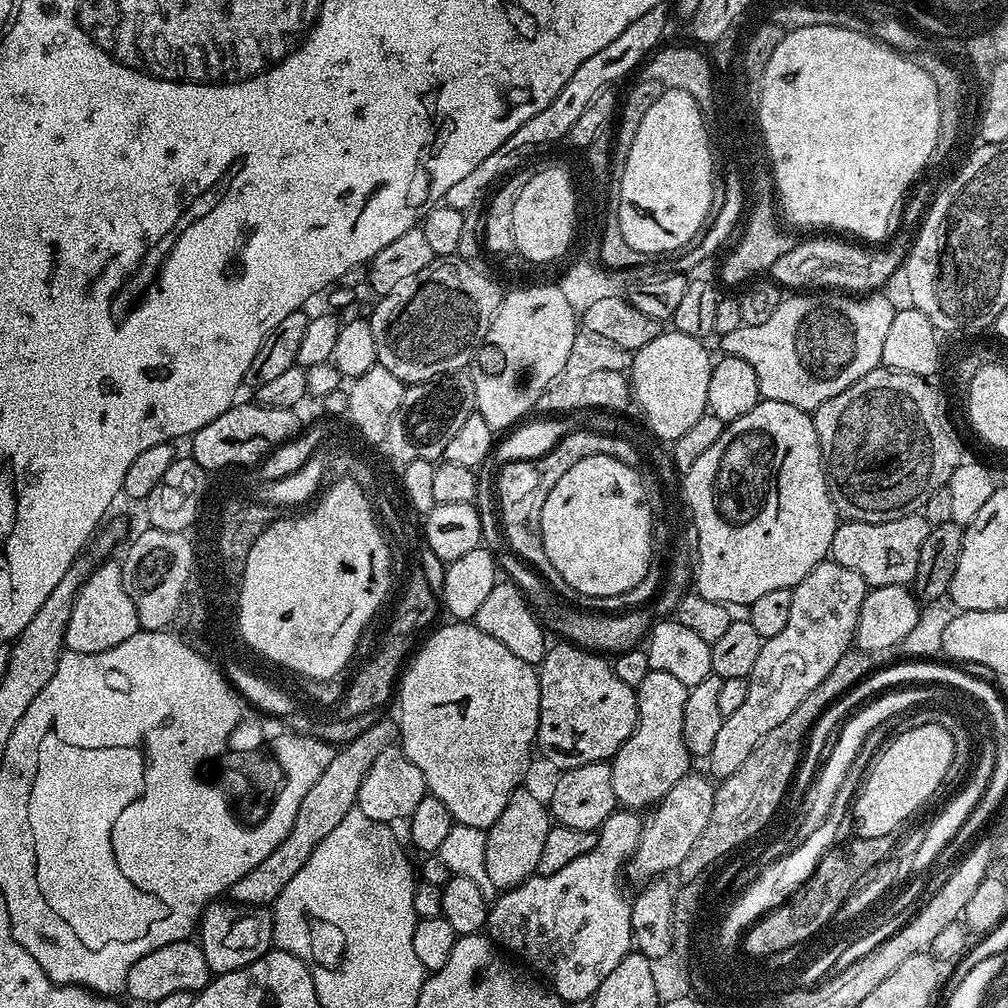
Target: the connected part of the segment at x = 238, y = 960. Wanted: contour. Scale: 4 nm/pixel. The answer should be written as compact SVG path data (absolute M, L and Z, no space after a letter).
M213 902L205 908L198 925L198 943L206 954L206 966L213 974L242 970L273 947L272 913L264 906L232 906Z

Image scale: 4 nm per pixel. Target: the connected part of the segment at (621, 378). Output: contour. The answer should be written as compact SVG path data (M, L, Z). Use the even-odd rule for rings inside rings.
M591 334L577 335L574 346L570 346L570 358L566 358L566 366L560 371L552 387L544 391L542 398L538 398L536 408L544 414L575 414L580 408L604 408L621 414L627 413L627 408L634 404L630 383L632 357L633 353L606 338Z

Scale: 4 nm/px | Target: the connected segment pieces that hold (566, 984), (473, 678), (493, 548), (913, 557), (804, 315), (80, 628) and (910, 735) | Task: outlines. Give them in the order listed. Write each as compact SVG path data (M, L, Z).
M636 810L612 812L606 822L600 825L596 845L590 854L574 858L574 862L562 866L562 870L554 870L554 874L531 876L526 882L501 891L491 901L487 935L501 949L509 953L517 952L525 965L533 964L541 972L539 975L550 985L551 991L557 992L569 1005L576 1004L579 1000L591 1001L598 986L602 986L602 981L609 976L610 970L614 970L614 966L618 966L618 962L622 962L622 958L633 951L632 906L629 897L624 897L620 876L622 880L626 862L631 860L640 836L644 833L645 821L642 816L640 820L640 816L641 813Z
M448 622L445 628L438 628L431 633L433 636L424 645L421 643L415 649L414 655L407 661L406 667L399 677L398 744L403 748L406 758L410 758L410 762L414 762L414 766L418 766L418 770L422 770L422 778L426 782L428 792L434 798L438 798L438 802L446 805L446 810L450 810L456 824L487 830L491 824L498 822L498 814L502 814L502 810L506 810L512 791L525 783L524 771L528 768L528 759L531 758L532 752L534 756L536 731L540 721L540 674L533 665L522 662L522 658L518 658L518 654L506 650L506 646L502 646L502 642L498 642L498 638L490 638L490 634L486 634L481 628L476 627L475 623Z
M481 479L476 485L476 498L474 501L480 519L480 535L483 543L487 545L496 563L501 569L508 571L507 579L519 586L524 593L529 608L532 609L536 619L549 633L552 632L561 641L575 644L578 648L585 648L588 652L597 654L615 654L625 652L637 647L647 637L653 623L654 616L648 612L628 612L625 616L607 616L604 612L583 612L580 608L575 608L560 593L554 591L545 582L535 568L529 566L521 560L511 548L508 547L504 533L498 519L498 504L494 499L494 484L491 479Z
M923 514L894 518L890 522L858 522L844 520L834 530L831 559L838 561L854 574L862 574L869 589L911 585L916 578L918 558L928 537L930 525Z
M808 290L803 294L788 294L765 323L758 326L743 324L738 330L719 337L720 352L725 356L742 358L750 362L754 374L758 374L758 386L763 399L786 402L798 406L803 412L813 413L822 402L842 394L858 378L870 374L870 370L881 367L882 342L894 322L897 305L885 294L845 294L831 290Z
M108 558L104 564L95 569L88 580L78 590L74 610L70 614L70 622L66 626L64 647L69 652L78 654L98 654L102 650L116 648L118 642L126 642L135 632L141 631L138 622L138 610L134 610L134 602L130 602L130 594L122 586L120 564Z
M940 724L908 728L886 744L879 749L880 757L871 761L872 769L850 804L850 816L856 819L856 836L860 840L896 832L899 824L906 823L939 790L940 783L954 768L955 738Z

